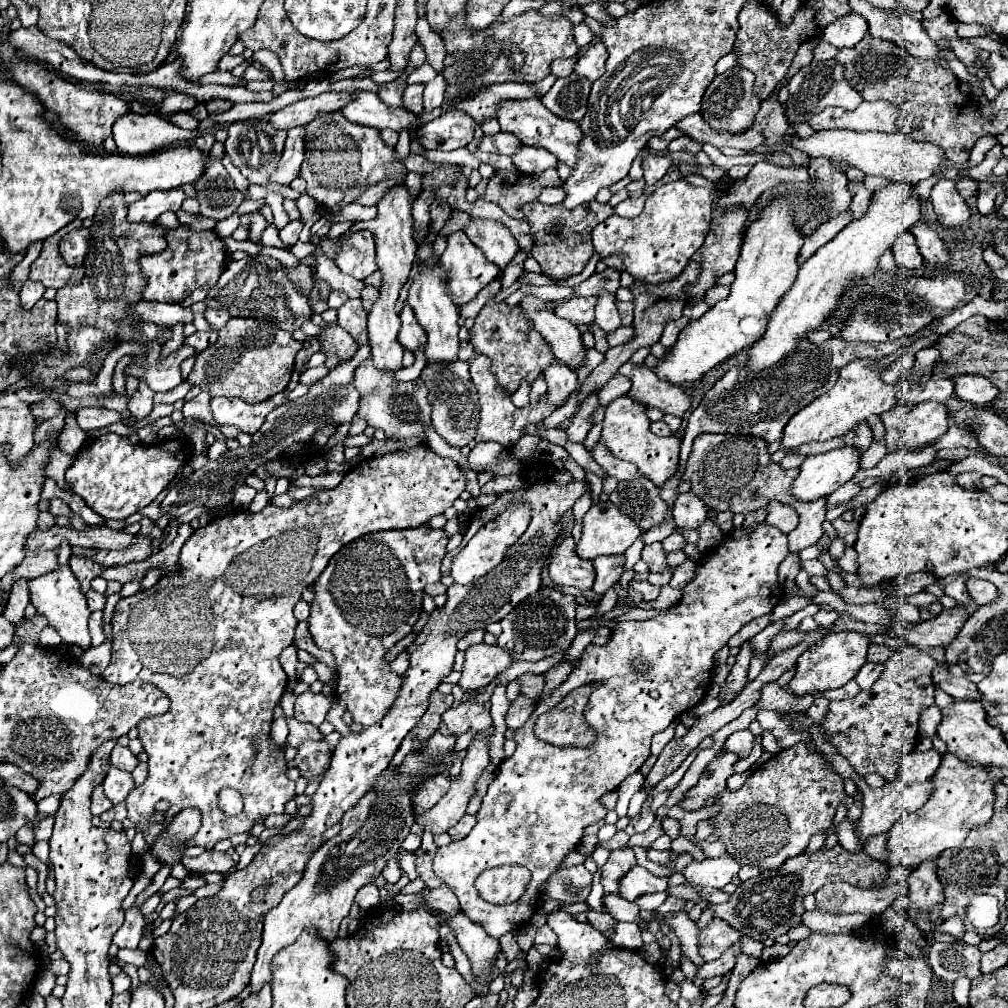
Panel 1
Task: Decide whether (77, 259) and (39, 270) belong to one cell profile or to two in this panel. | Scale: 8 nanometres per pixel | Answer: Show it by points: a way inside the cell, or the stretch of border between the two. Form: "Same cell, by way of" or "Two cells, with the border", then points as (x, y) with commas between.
Two cells, with the border (83, 227), (66, 233), (59, 244), (60, 255), (68, 265), (72, 267), (83, 266)

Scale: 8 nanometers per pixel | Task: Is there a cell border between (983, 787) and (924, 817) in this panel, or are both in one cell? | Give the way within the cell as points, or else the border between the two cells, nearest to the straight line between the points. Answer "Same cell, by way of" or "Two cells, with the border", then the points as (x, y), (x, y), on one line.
Same cell, by way of (964, 815)

